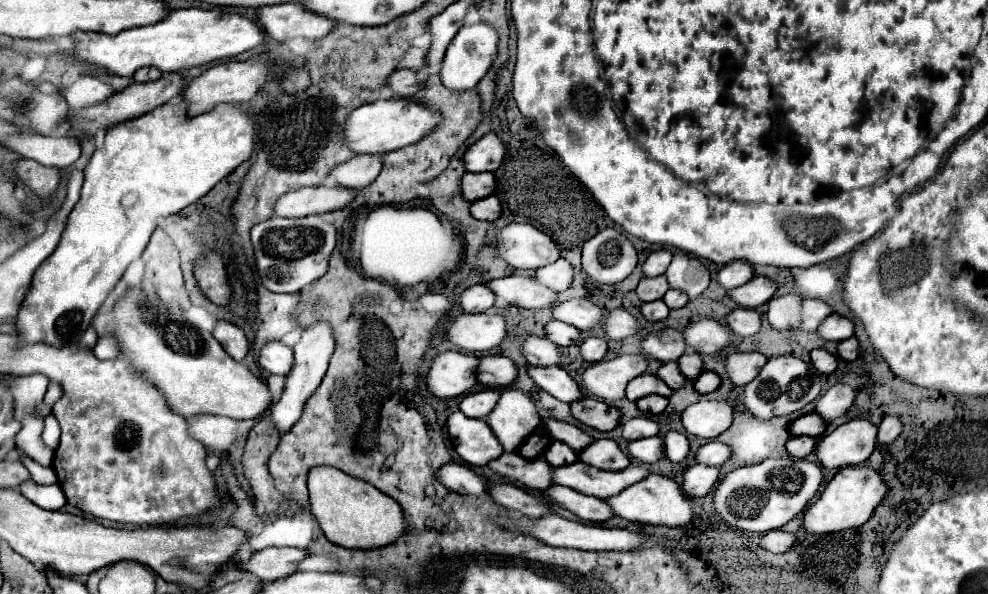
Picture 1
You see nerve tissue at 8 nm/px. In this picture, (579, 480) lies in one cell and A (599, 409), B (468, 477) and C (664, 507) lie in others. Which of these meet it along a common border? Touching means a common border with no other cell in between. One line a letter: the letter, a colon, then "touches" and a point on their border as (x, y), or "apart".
A: apart
B: apart
C: touches (626, 486)

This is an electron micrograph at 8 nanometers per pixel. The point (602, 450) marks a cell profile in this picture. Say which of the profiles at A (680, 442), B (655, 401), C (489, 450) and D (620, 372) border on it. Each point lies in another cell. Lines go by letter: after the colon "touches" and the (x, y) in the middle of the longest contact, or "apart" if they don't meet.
A: apart
B: apart
C: apart
D: apart

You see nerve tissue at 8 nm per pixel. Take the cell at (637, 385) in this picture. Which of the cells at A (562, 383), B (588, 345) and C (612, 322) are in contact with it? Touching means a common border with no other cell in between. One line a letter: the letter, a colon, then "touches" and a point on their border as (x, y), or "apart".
A: apart
B: apart
C: apart

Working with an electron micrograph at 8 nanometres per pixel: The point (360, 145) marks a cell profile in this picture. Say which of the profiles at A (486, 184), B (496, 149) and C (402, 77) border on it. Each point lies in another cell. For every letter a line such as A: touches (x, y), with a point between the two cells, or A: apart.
A: apart
B: apart
C: touches (402, 97)

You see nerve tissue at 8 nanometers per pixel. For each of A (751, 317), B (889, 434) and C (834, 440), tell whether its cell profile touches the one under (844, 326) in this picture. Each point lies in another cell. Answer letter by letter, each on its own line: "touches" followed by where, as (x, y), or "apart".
A: apart
B: apart
C: apart

